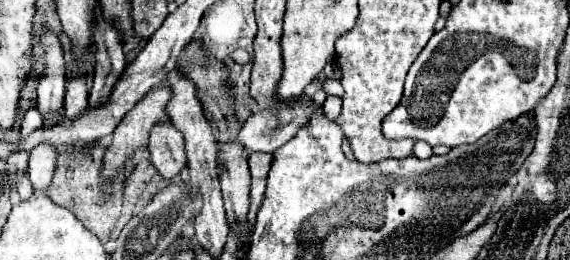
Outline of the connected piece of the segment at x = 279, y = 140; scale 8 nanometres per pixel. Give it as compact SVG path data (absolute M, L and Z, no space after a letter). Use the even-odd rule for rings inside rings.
M319 89L313 93L315 105L299 105L293 108L280 106L277 109L265 110L263 113L253 113L243 123L237 141L245 145L249 151L273 154L283 143L289 141L289 137L299 127L303 127L307 117L317 105L323 104L325 97L325 91Z

